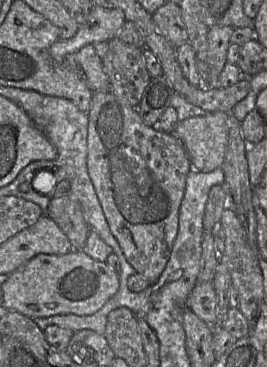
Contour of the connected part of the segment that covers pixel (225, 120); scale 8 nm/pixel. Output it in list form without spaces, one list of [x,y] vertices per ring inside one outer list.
[[[215,112],[179,122],[174,134],[182,141],[193,169],[211,172],[222,167],[230,116]]]

